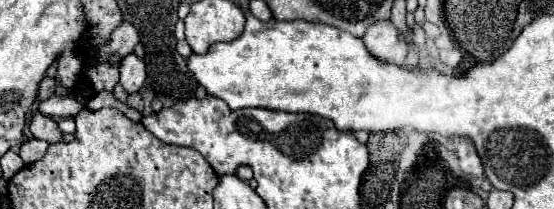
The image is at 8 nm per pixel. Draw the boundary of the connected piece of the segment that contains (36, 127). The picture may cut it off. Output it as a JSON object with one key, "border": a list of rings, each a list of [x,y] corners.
{"border":[[[34,112],[32,120],[30,120],[30,132],[34,138],[44,140],[48,144],[62,142],[62,130],[58,128],[58,124],[50,116],[44,116],[40,112]]]}

